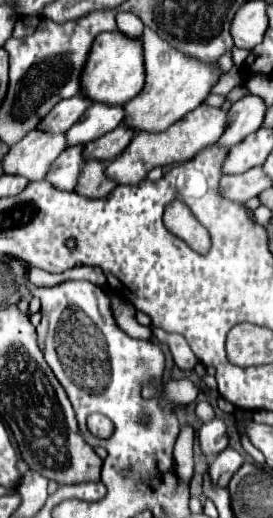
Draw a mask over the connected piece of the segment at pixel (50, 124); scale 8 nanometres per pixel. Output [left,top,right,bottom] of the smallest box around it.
[37,94,91,132]

